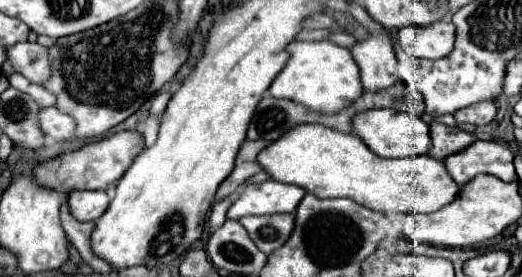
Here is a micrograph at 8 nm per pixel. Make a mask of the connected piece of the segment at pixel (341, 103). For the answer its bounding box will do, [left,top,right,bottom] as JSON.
[270,40,364,114]

